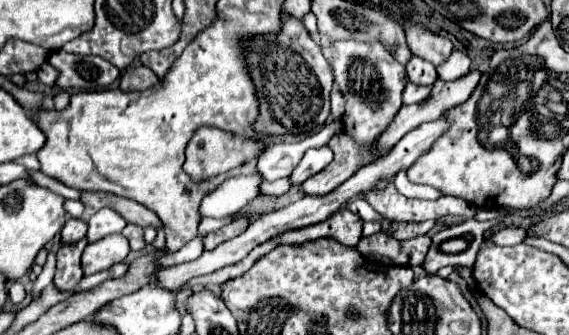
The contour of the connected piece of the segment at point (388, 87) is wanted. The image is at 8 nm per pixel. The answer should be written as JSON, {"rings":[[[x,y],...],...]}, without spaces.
{"rings":[[[340,40],[334,42],[334,48],[334,78],[340,92],[346,96],[346,114],[342,116],[344,132],[360,144],[370,144],[378,134],[384,132],[402,106],[402,90],[408,82],[406,70],[380,42]]]}

